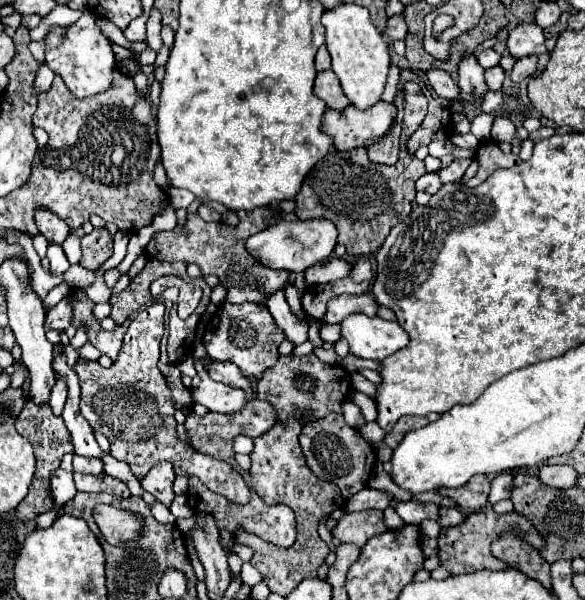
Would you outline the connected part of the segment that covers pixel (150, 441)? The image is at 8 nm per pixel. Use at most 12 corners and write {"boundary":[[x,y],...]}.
{"boundary":[[164,305],[134,317],[112,367],[80,359],[80,413],[144,479],[166,459],[244,505],[222,459],[176,435],[156,367]]}

